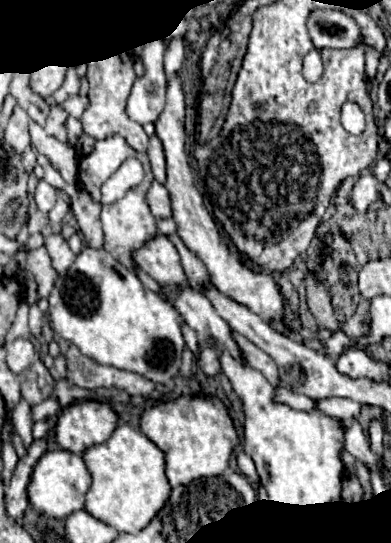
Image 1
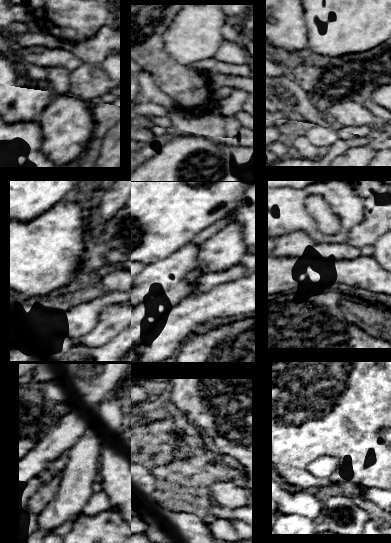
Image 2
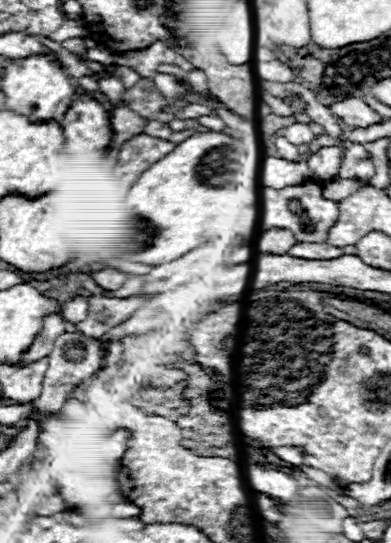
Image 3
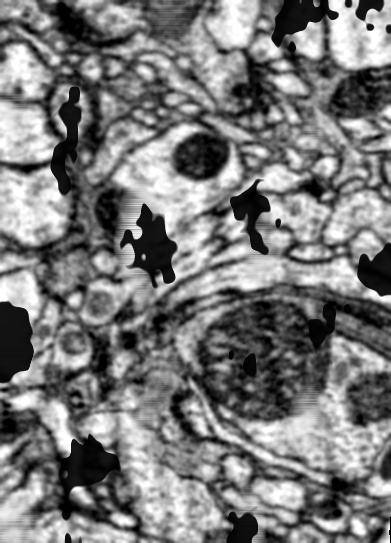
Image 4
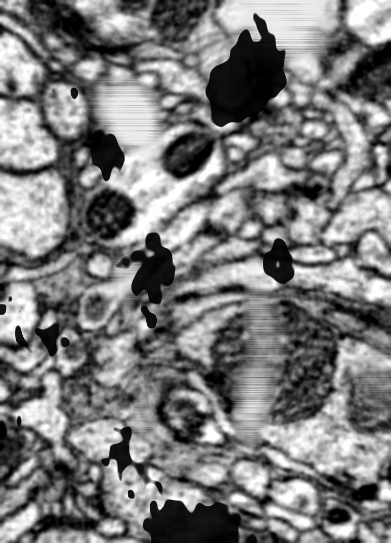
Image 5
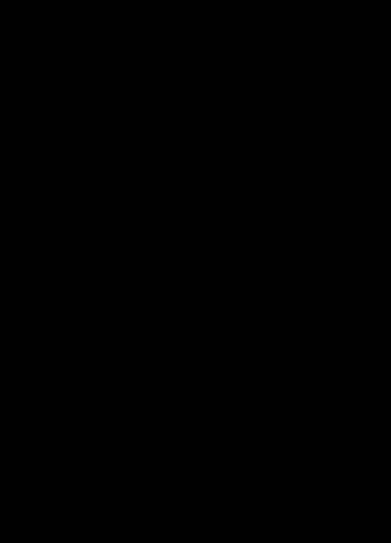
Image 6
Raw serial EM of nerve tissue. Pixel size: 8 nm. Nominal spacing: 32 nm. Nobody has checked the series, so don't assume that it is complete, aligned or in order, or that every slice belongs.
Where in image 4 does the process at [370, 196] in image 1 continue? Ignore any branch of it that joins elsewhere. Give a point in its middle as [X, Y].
[234, 469]

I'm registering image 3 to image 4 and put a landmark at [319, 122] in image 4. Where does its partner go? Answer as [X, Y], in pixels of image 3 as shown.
[310, 109]

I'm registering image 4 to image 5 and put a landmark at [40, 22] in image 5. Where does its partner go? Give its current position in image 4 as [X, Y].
[50, 26]

